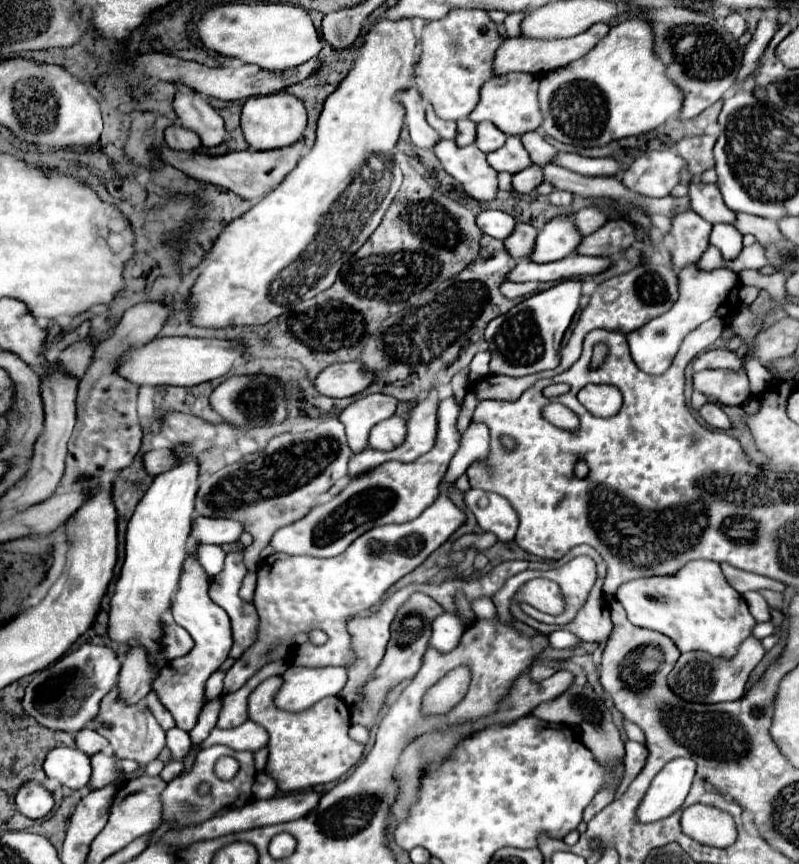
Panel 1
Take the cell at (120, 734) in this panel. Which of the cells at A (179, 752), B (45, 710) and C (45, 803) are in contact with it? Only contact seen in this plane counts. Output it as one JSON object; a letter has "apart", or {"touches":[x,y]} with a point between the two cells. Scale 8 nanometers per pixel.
{"A":{"touches":[165,738]},"B":{"touches":[100,703]},"C":"apart"}

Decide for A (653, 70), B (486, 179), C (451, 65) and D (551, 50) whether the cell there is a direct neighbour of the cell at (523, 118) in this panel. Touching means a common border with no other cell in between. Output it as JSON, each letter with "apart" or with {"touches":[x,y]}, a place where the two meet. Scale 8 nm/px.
{"A":{"touches":[538,104]},"B":"apart","C":{"touches":[479,95]},"D":{"touches":[518,72]}}

